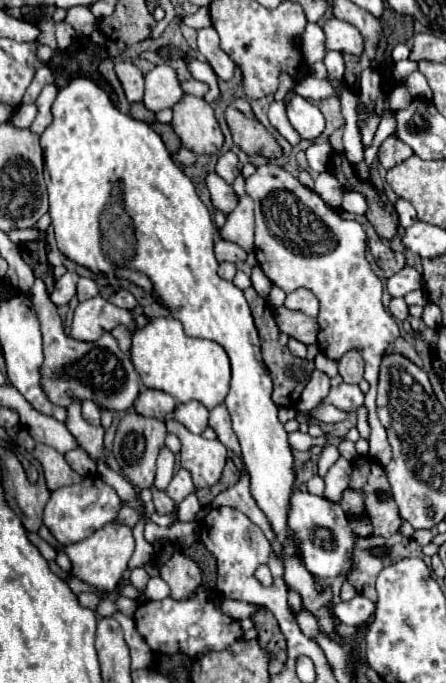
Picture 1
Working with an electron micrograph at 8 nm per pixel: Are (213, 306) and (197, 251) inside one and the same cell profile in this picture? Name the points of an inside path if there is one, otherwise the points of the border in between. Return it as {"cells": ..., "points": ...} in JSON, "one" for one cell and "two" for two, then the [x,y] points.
{"cells":"one","points":[[214,305],[198,273]]}

